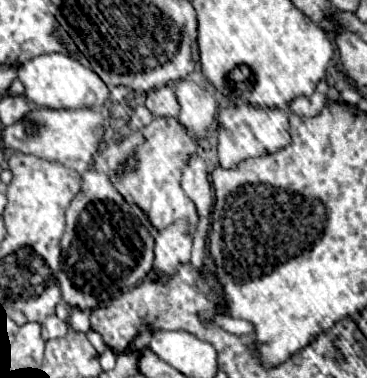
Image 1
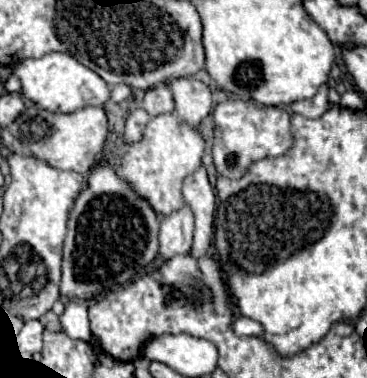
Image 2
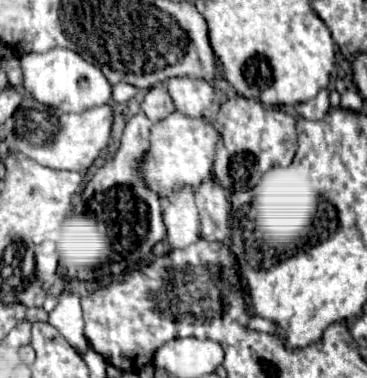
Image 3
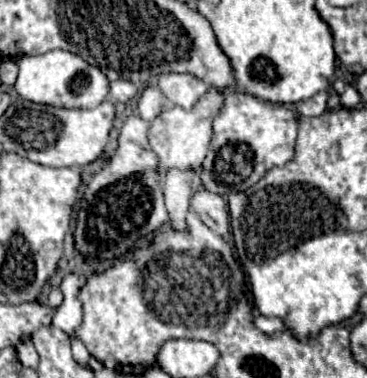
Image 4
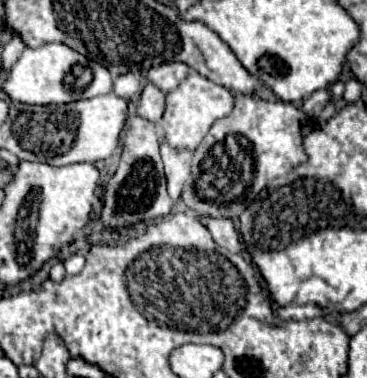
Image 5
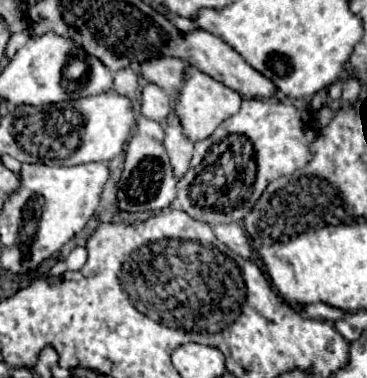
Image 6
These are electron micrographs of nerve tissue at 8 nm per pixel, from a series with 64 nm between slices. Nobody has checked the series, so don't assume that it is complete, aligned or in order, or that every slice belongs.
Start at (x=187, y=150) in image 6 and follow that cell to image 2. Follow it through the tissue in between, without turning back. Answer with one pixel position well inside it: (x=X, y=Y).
(x=176, y=229)

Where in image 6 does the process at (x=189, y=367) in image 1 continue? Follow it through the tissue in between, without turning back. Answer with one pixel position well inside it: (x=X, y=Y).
(x=199, y=365)

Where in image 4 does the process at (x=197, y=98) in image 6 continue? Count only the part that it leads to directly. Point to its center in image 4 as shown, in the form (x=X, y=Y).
(x=181, y=138)

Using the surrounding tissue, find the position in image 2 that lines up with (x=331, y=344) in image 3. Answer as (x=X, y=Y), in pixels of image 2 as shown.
(x=333, y=344)

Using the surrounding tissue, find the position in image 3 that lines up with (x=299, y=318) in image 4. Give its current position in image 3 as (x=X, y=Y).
(x=301, y=317)

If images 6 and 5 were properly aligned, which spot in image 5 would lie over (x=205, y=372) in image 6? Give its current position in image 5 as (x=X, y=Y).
(x=206, y=372)

